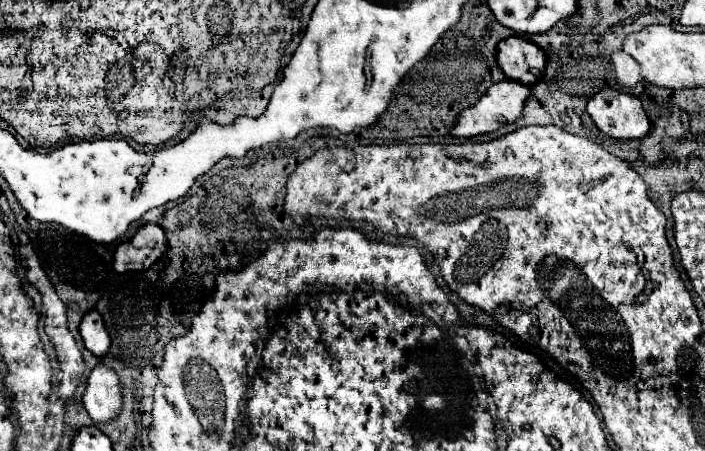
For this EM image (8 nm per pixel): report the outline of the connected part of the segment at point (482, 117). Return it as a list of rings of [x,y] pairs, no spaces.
[[[504,80],[488,88],[484,98],[464,114],[458,116],[456,130],[452,130],[454,136],[472,138],[478,134],[494,132],[504,124],[512,124],[518,118],[522,118],[524,106],[528,98],[532,96],[530,86],[520,84],[516,80]]]

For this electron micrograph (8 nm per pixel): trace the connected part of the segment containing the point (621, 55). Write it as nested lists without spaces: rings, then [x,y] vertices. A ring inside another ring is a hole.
[[[622,50],[612,54],[612,64],[616,68],[618,82],[624,84],[624,86],[634,86],[640,80],[640,76],[642,76],[638,62],[630,54],[626,54]]]

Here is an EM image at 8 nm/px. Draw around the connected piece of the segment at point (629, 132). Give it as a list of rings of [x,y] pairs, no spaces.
[[[602,90],[588,102],[588,114],[606,136],[630,140],[650,132],[650,118],[636,96],[620,90]]]

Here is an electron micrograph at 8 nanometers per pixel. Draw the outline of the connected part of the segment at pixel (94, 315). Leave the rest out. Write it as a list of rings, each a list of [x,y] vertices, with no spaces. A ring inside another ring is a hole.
[[[92,310],[88,312],[84,318],[82,318],[82,324],[80,324],[80,334],[82,334],[82,340],[84,340],[84,346],[98,358],[104,358],[108,354],[108,348],[110,348],[110,336],[104,328],[104,322],[102,322],[102,316],[98,310]]]

